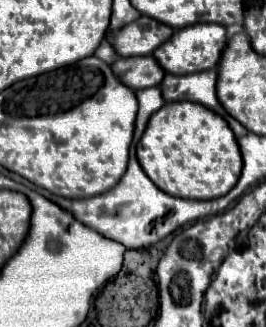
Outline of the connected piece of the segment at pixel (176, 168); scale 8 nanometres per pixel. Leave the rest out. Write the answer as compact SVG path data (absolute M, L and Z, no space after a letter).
M177 101L177 105L163 105L157 113L151 115L145 133L137 143L137 161L145 175L161 191L183 199L217 199L229 193L229 189L233 189L233 185L237 183L243 167L239 145L229 125L221 117L213 115L213 111L201 109L201 105L193 105L189 101Z

